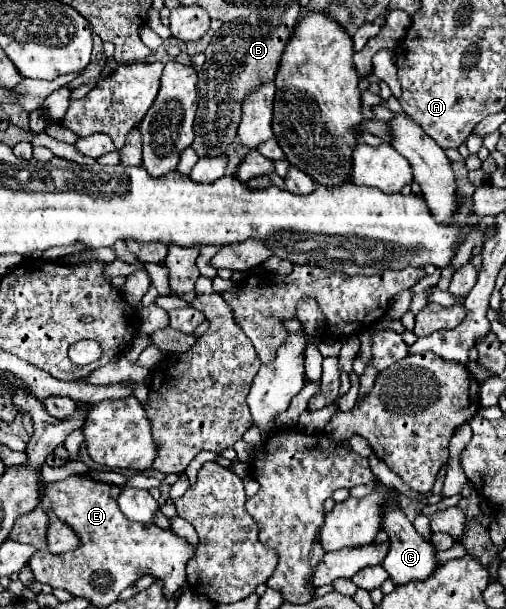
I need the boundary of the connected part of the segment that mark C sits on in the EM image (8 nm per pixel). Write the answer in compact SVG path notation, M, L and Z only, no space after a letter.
M374 477L374 481L366 483L366 485L360 485L360 487L352 487L350 489L350 495L352 497L366 497L374 491L378 491L380 487L384 487L384 495L386 495L386 501L384 501L384 511L382 511L382 531L388 533L390 537L390 549L388 549L388 555L384 557L382 561L382 567L388 571L388 575L394 579L394 585L402 585L402 583L408 583L408 581L414 581L414 579L424 579L428 577L428 573L432 573L432 569L438 565L438 561L434 559L434 553L436 549L424 541L412 521L406 517L406 513L400 509L400 503L398 503L398 497L400 497L400 491L394 489L394 487L386 487L384 483L378 481L378 477Z

